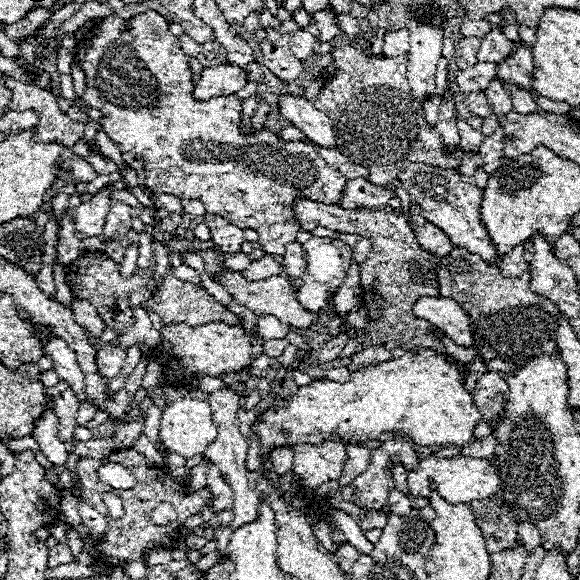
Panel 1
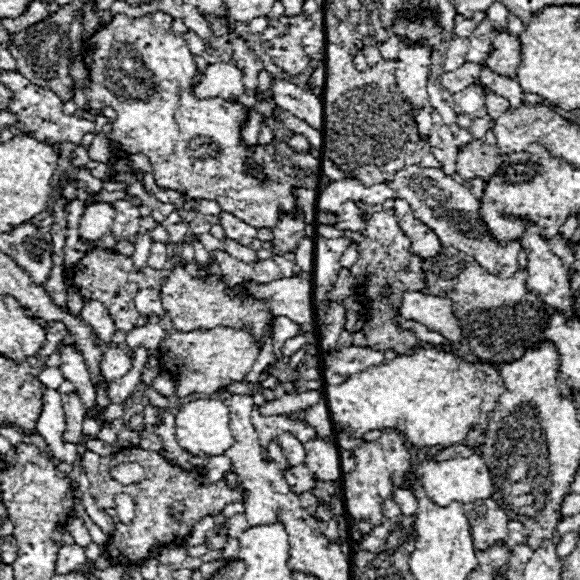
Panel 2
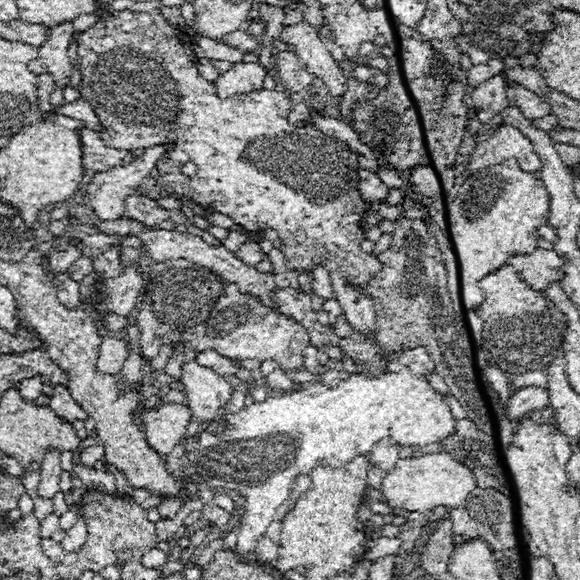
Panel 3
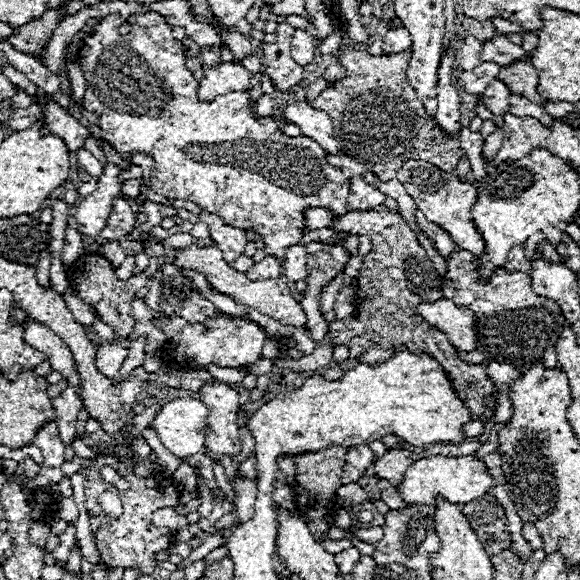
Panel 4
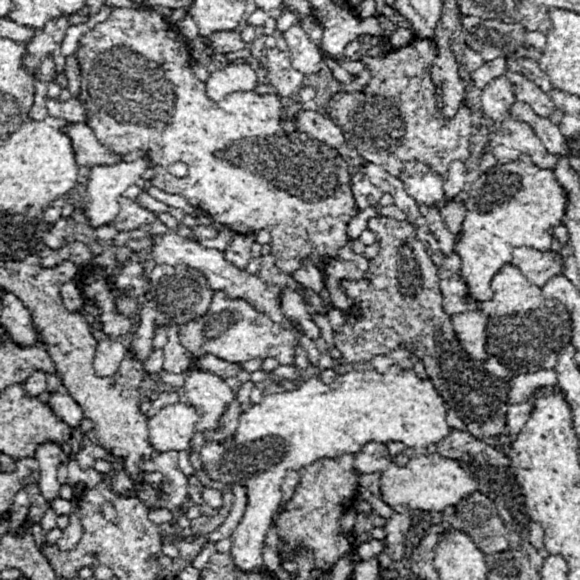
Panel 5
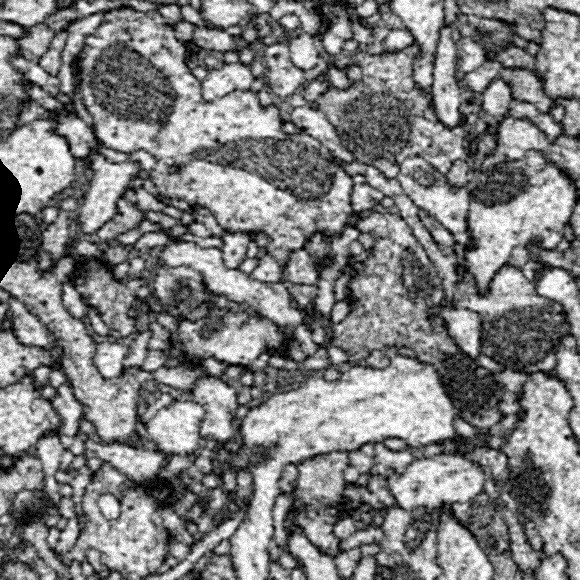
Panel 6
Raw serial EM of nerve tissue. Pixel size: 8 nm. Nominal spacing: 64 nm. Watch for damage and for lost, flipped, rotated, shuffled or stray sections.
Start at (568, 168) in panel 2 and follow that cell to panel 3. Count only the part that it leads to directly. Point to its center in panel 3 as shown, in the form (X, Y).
(497, 214)

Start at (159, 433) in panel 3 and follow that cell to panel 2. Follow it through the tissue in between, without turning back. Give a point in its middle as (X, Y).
(201, 427)

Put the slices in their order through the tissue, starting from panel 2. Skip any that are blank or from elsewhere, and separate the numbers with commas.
2, 1, 4, 6, 5, 3

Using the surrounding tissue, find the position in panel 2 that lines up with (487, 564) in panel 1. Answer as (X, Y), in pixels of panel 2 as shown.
(473, 564)

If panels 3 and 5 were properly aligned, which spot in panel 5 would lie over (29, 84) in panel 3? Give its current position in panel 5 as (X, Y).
(25, 85)

